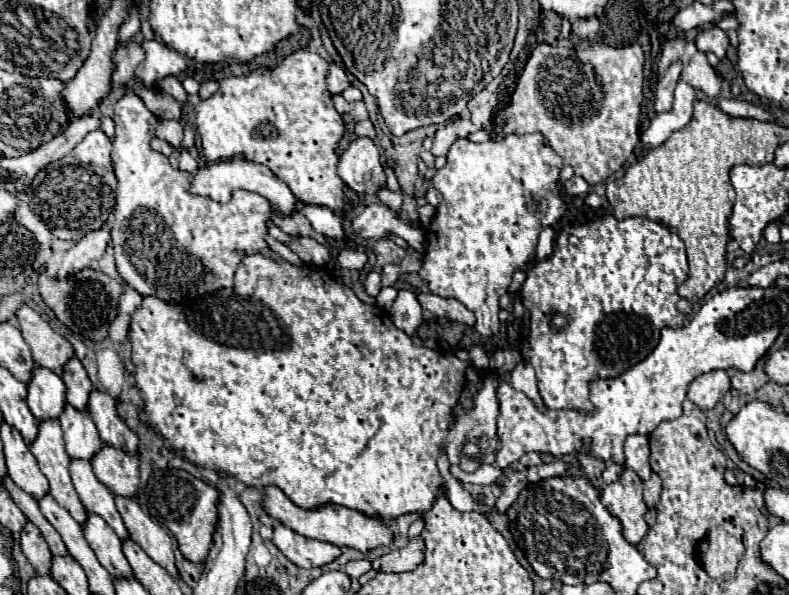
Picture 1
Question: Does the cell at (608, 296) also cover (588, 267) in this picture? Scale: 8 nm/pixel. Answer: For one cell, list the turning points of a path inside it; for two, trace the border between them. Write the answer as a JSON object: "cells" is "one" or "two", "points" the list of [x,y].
{"cells":"one","points":[[588,286]]}

